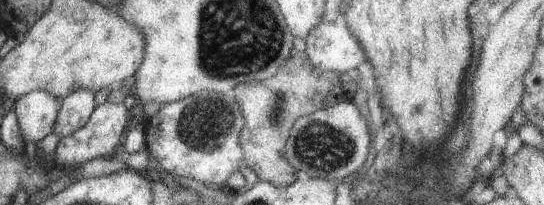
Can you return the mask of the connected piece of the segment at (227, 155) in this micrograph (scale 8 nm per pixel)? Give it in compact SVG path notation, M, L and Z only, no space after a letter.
M197 92L171 103L160 104L153 117L146 119L143 124L147 152L159 163L163 171L172 177L189 177L201 181L206 186L224 187L229 176L245 168L242 147L239 147L239 134L244 125L244 119L233 97L223 93Z

